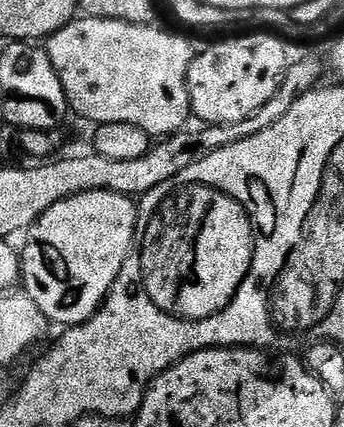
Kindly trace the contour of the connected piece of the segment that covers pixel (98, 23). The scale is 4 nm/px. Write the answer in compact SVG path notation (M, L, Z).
M76 17L46 40L45 50L53 69L65 89L68 108L79 114L80 120L97 124L133 125L152 137L170 137L182 132L192 118L187 74L197 51L183 35L162 31L159 25L146 27L116 19Z

